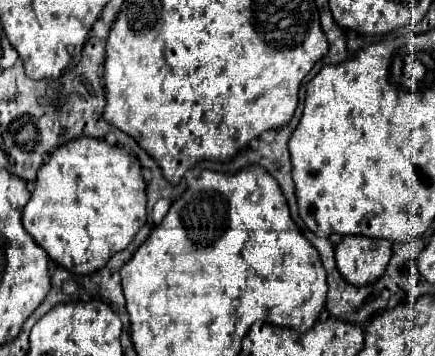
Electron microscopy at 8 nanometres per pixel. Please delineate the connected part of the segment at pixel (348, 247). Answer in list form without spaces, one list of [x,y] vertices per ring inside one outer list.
[[[343,237],[335,247],[335,263],[347,283],[357,287],[377,281],[391,259],[391,243],[369,237]]]

